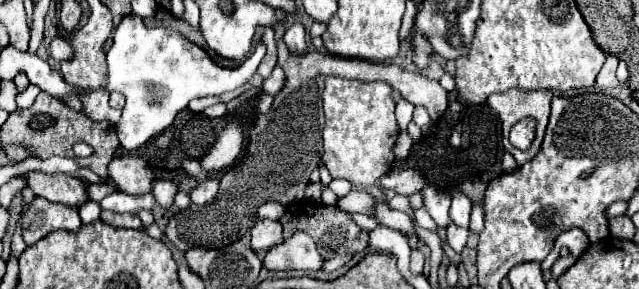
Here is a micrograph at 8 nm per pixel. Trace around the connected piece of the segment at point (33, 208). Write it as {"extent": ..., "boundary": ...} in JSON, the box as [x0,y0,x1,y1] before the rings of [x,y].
{"extent":[22,197,82,247],"boundary":[[[36,197],[30,205],[28,213],[22,219],[24,227],[24,241],[28,247],[36,245],[42,237],[56,229],[76,231],[80,229],[82,221],[76,207],[66,207],[62,203],[50,203],[48,199]]]}

